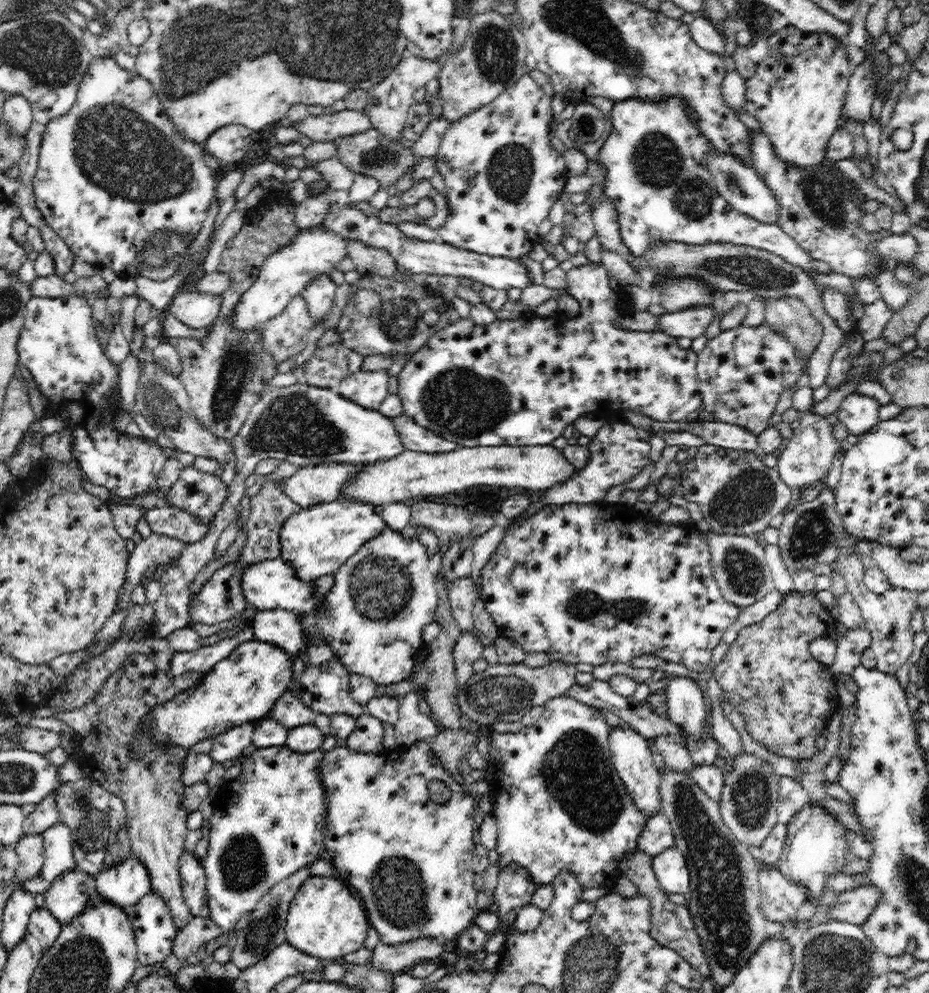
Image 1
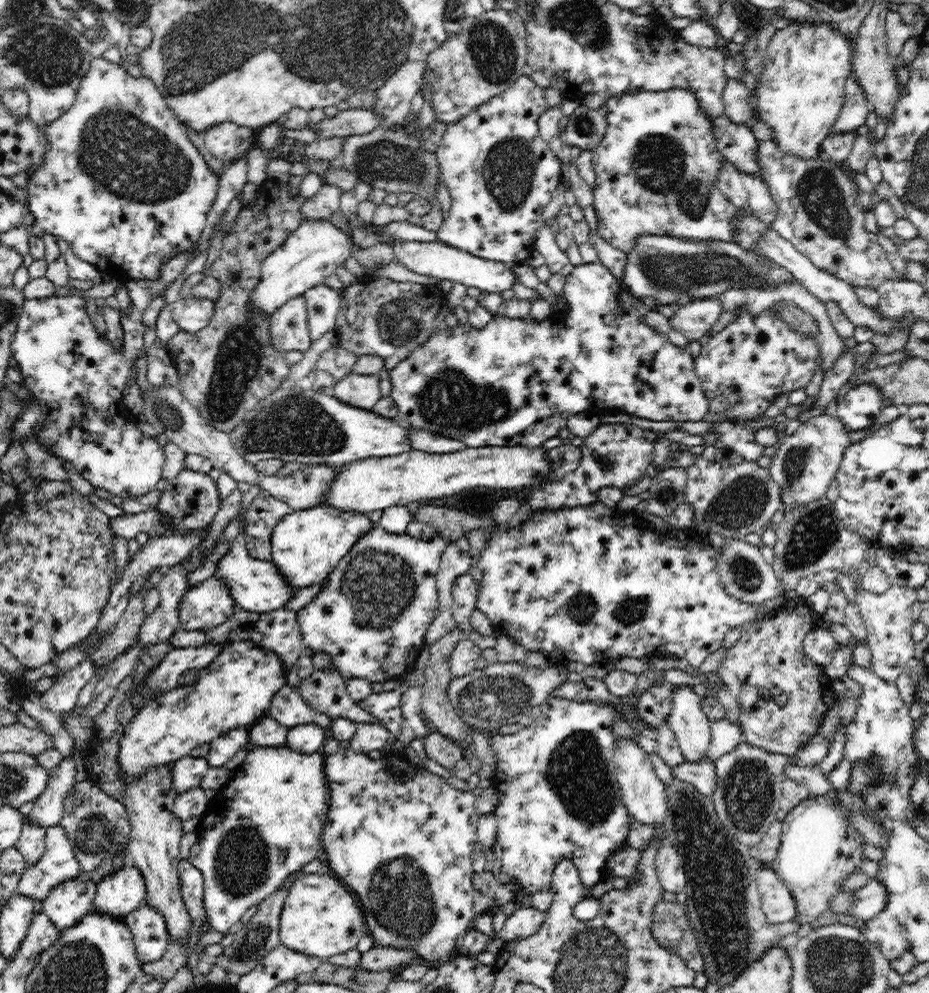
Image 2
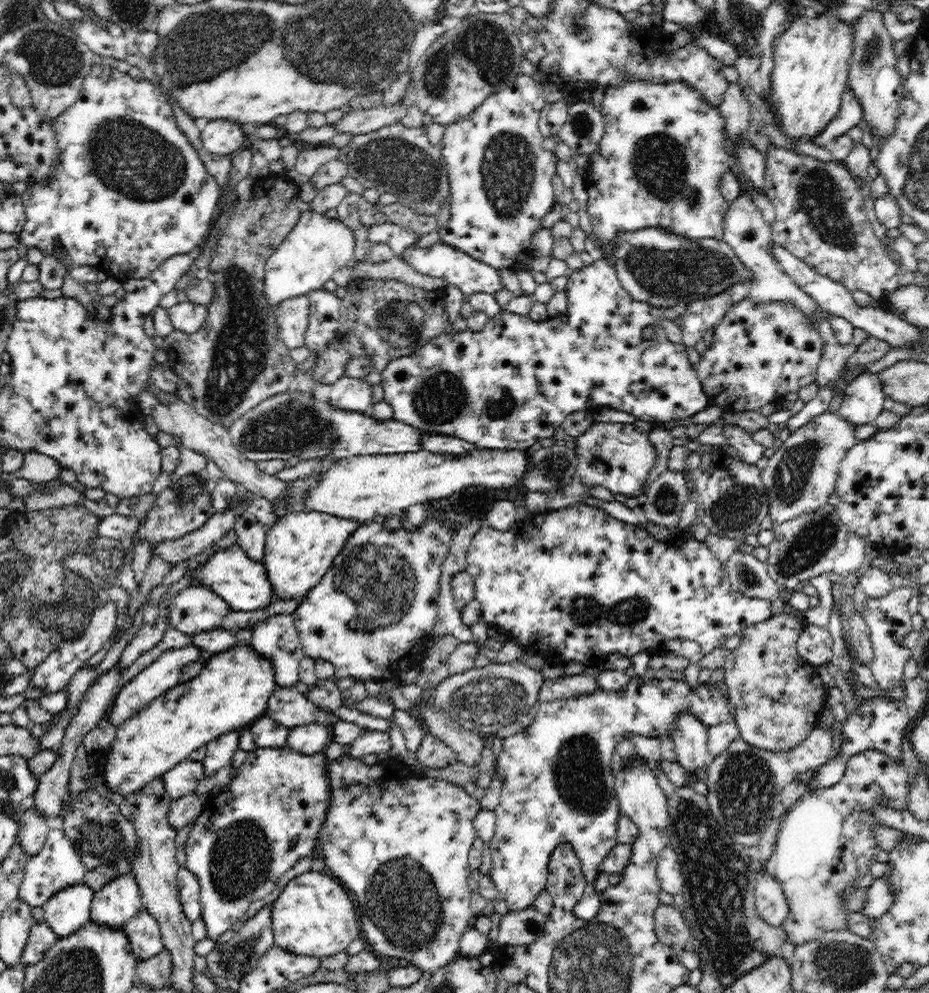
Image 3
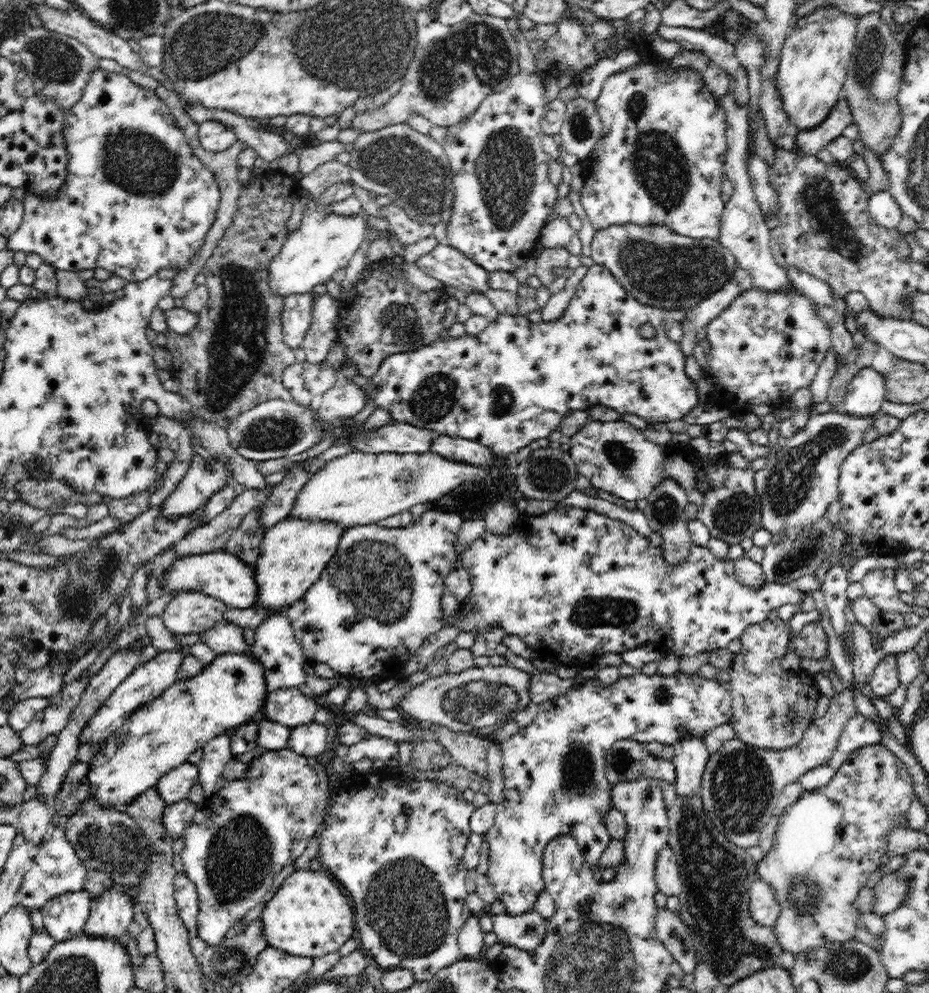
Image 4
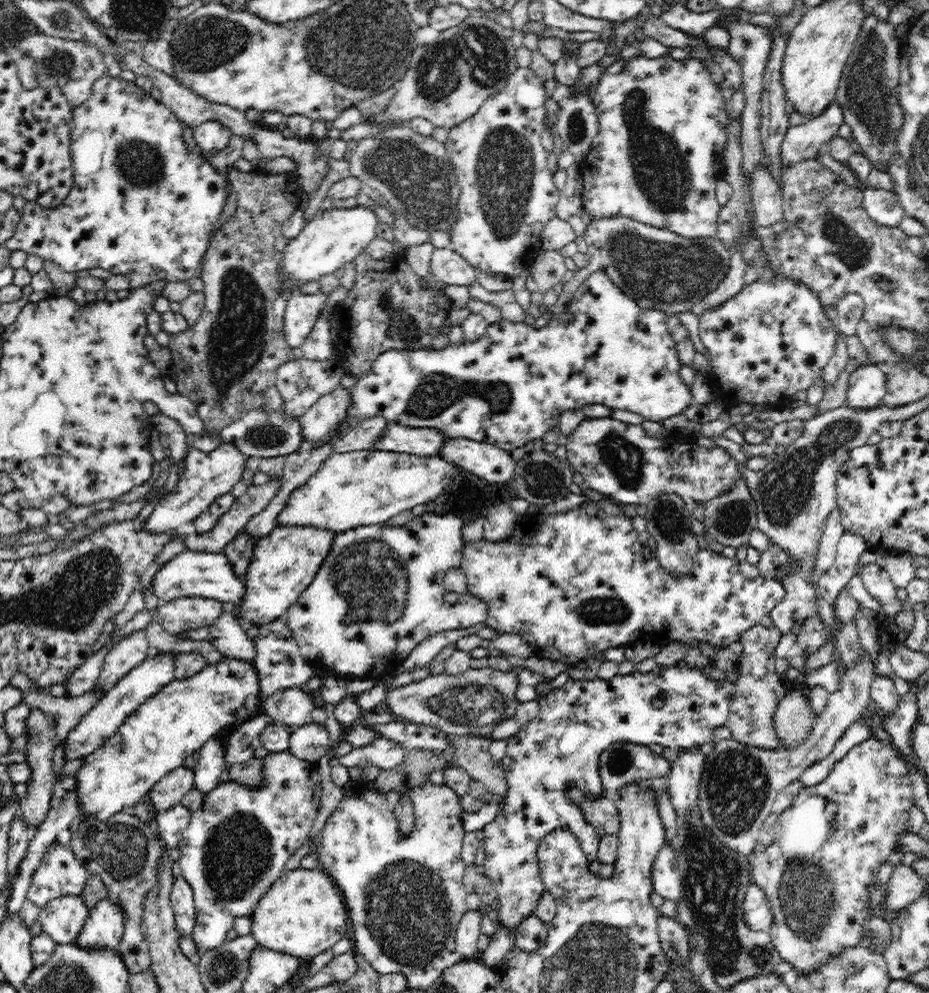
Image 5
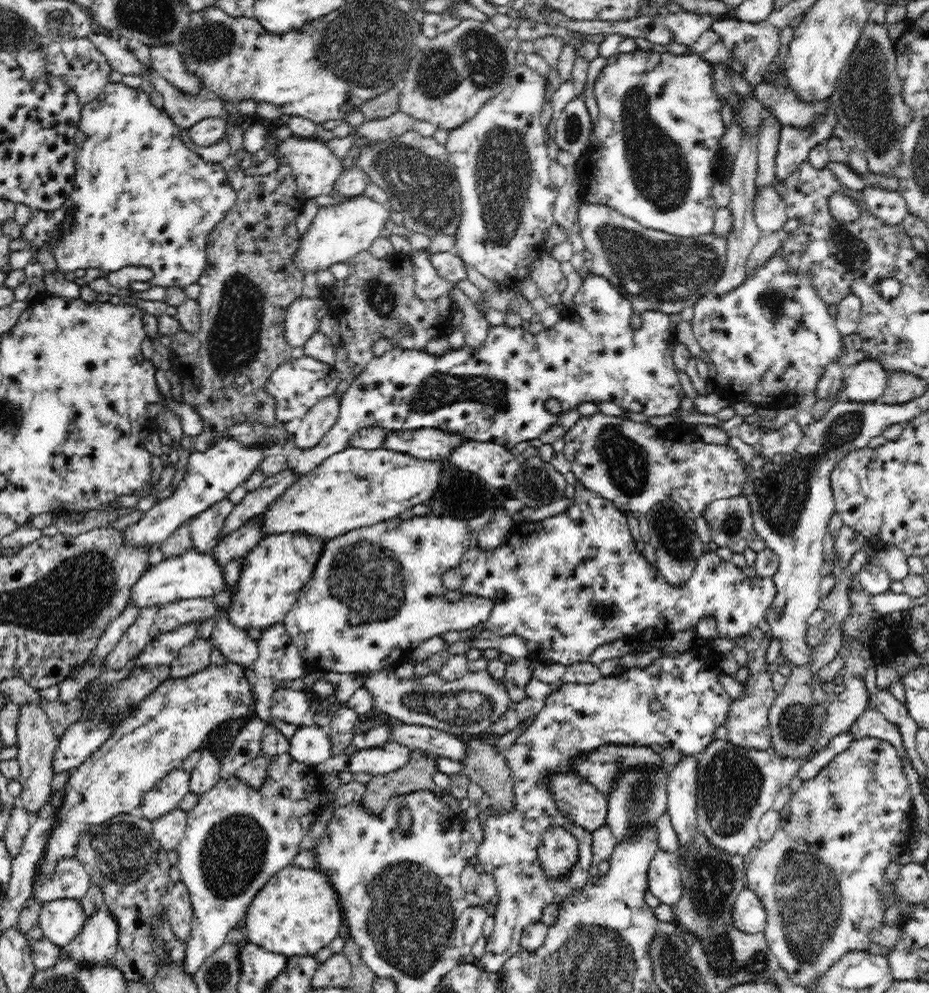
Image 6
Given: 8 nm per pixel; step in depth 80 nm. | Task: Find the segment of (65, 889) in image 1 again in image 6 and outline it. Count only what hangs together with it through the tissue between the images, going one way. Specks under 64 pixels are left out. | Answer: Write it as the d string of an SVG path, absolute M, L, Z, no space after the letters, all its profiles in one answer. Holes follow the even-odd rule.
M51 900L41 903L39 926L52 944L63 947L80 934L88 917L77 900Z

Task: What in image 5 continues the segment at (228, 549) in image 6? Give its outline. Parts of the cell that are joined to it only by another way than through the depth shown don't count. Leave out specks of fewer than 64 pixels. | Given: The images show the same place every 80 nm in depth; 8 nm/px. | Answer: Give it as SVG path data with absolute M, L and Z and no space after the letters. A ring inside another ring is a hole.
M594 271L594 273L577 288L576 292L573 293L573 298L568 303L566 312L560 313L556 319L552 318L544 328L534 329L532 325L523 322L514 323L502 319L497 323L489 325L486 329L486 334L484 334L480 340L476 340L476 342L464 341L461 344L449 344L441 350L424 348L420 350L386 350L386 352L382 352L382 354L372 362L370 370L364 374L364 376L357 378L356 384L350 388L350 408L348 408L344 420L338 424L332 436L318 446L314 446L310 449L304 449L304 447L298 446L298 450L294 450L294 452L290 452L290 454L286 455L286 462L284 464L282 476L280 477L281 487L279 488L279 493L265 506L262 512L249 518L246 526L241 529L238 536L247 536L249 540L253 540L253 542L257 542L257 540L260 540L262 537L268 536L268 534L276 528L276 525L274 525L276 524L276 516L278 516L278 512L286 506L286 500L288 500L288 496L292 494L292 490L296 490L296 488L300 487L300 484L306 482L310 476L318 472L320 465L334 454L334 443L337 440L342 439L348 430L358 426L362 420L372 418L373 416L382 416L387 425L398 424L412 428L434 428L444 433L445 436L449 438L468 439L481 443L488 443L512 453L514 449L522 446L522 444L526 444L526 442L533 441L534 439L541 439L546 432L553 428L557 428L559 416L562 412L581 409L584 404L604 404L604 406L608 408L618 408L618 410L636 412L636 414L641 414L643 416L643 420L652 422L660 422L660 420L664 420L664 418L682 414L684 408L689 406L688 402L690 402L692 395L688 385L680 378L679 370L681 366L678 357L676 357L677 343L670 335L667 327L667 320L668 316L666 316L665 312L654 309L640 310L637 308L636 302L616 287L604 272ZM635 322L643 323L645 325L644 329L639 330L635 328Z

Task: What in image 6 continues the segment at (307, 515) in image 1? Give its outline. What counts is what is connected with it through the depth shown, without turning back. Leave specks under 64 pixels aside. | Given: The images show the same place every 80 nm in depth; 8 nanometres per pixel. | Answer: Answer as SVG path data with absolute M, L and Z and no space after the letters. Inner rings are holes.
M300 532L263 537L263 540L243 558L238 588L232 596L230 607L225 608L229 623L246 632L252 630L252 628L263 631L271 626L283 623L288 612L296 603L300 590L312 577L316 562L320 559L324 546L325 542L322 540Z

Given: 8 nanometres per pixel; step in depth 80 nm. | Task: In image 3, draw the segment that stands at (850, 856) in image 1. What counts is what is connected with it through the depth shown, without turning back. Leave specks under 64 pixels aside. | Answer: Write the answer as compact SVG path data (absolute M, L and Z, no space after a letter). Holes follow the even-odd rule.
M866 750L866 752L858 752L858 754L854 754L854 756L850 757L850 760L848 760L846 766L844 766L844 774L842 774L842 778L840 778L836 784L832 784L832 786L828 786L826 788L814 789L813 791L807 790L798 800L795 801L793 805L785 810L780 817L781 821L778 826L778 834L776 836L776 844L774 846L772 856L766 860L765 869L763 871L766 875L770 875L780 883L784 897L786 897L788 914L786 918L782 920L782 924L780 924L780 927L784 931L784 940L786 943L801 945L807 943L808 941L818 940L825 932L828 931L850 931L848 928L848 920L852 912L847 909L844 901L849 895L856 892L858 889L857 881L865 874L870 873L870 866L877 862L877 853L882 850L880 845L878 845L878 841L874 838L876 830L875 827L878 828L880 826L876 810L884 806L896 811L906 811L908 793L910 792L911 784L912 779L909 775L908 768L906 768L902 762L898 764L894 758L888 756L888 754L882 752L881 750Z

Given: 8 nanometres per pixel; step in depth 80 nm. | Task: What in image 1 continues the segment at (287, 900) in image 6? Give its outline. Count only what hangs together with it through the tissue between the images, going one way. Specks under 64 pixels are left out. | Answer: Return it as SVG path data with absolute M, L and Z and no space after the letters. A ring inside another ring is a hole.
M311 875L290 900L284 936L292 947L314 958L340 958L362 947L370 928L361 899L335 875Z

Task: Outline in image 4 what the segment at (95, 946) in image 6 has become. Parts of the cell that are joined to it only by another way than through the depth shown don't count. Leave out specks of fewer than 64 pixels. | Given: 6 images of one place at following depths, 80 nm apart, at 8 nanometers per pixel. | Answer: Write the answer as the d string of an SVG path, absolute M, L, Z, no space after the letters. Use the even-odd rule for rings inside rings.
M112 886L91 901L84 935L100 939L125 942L127 930L135 913L134 901L123 888Z

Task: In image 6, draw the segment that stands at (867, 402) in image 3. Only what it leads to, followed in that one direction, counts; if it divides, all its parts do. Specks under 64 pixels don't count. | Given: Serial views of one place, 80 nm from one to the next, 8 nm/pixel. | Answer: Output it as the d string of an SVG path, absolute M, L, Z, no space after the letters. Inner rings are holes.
M866 357L847 368L842 390L850 401L876 401L886 390L890 373L878 357Z

